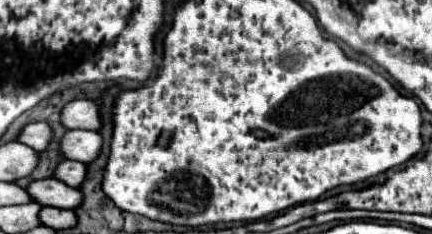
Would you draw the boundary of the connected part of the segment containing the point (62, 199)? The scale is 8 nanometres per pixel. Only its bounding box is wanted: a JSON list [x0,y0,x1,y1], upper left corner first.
[27,177,79,209]

